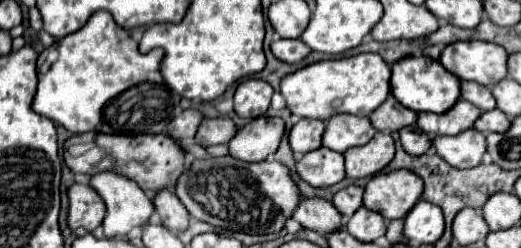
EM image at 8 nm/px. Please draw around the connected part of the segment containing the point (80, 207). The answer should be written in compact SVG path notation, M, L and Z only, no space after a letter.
M73 184L69 188L69 216L67 224L71 230L85 228L87 232L101 226L105 218L103 198L87 184Z

